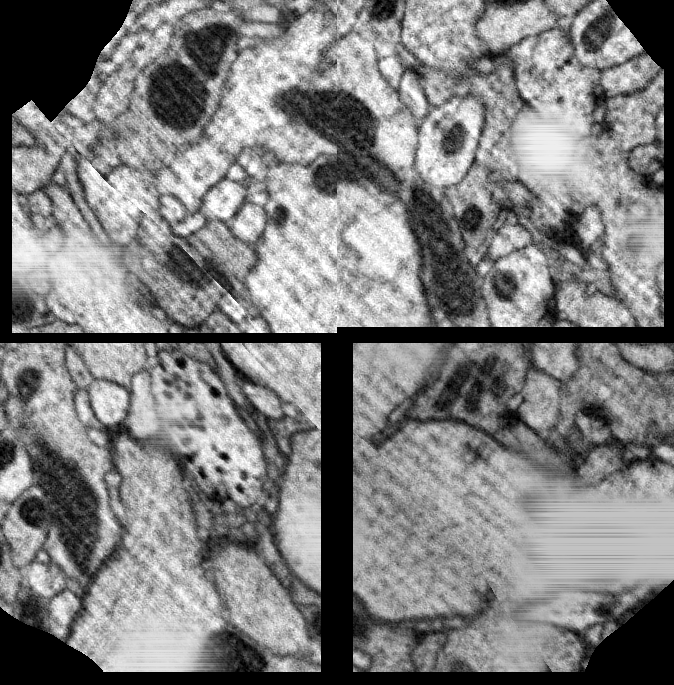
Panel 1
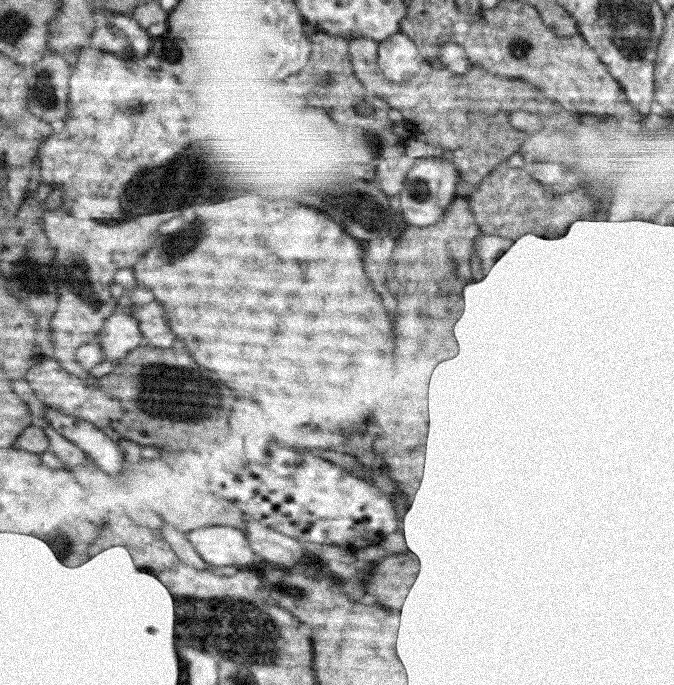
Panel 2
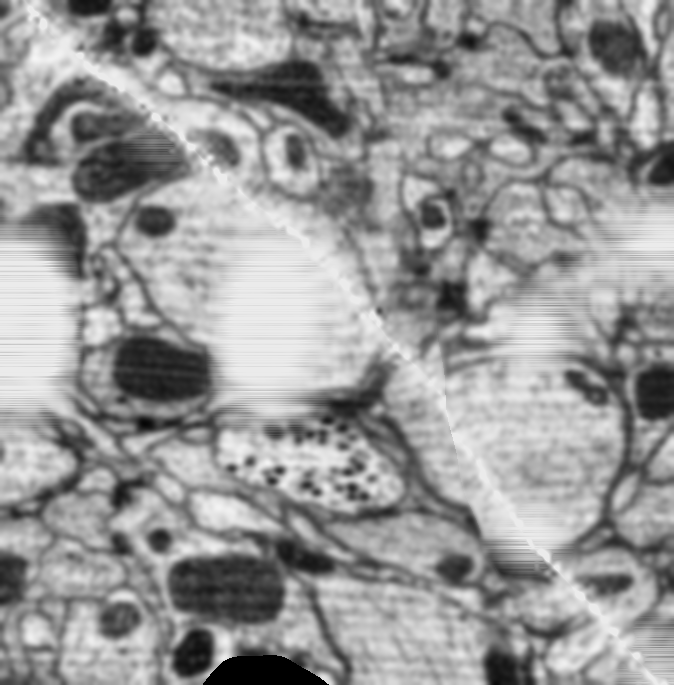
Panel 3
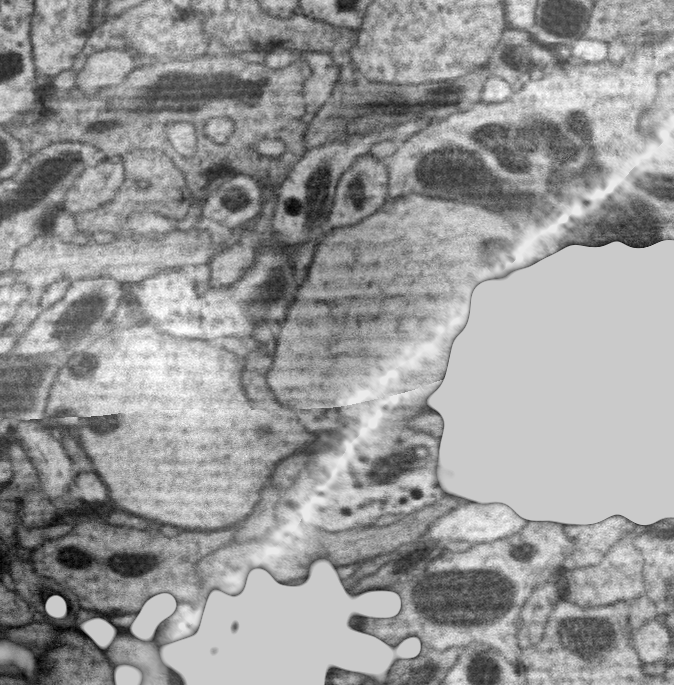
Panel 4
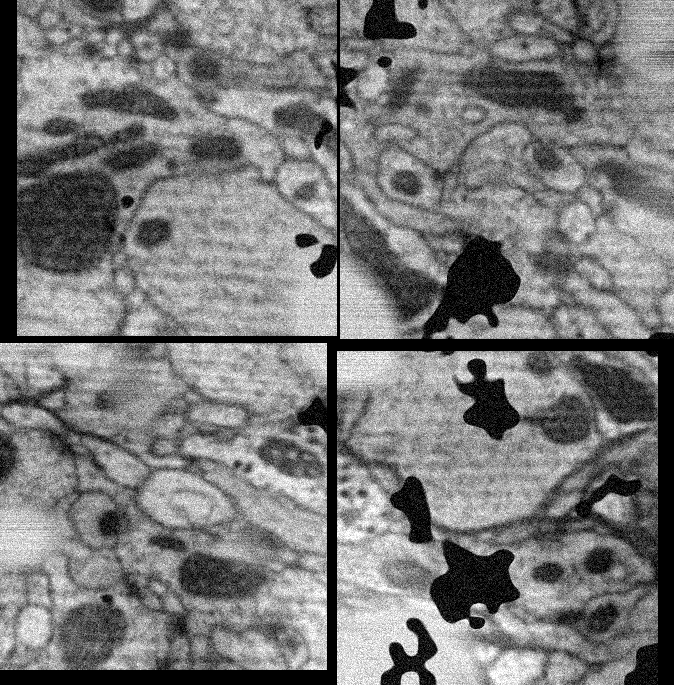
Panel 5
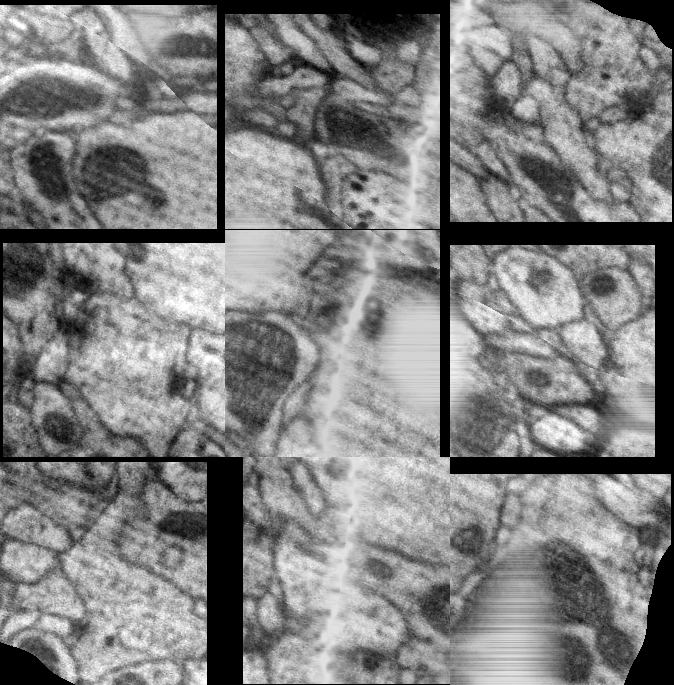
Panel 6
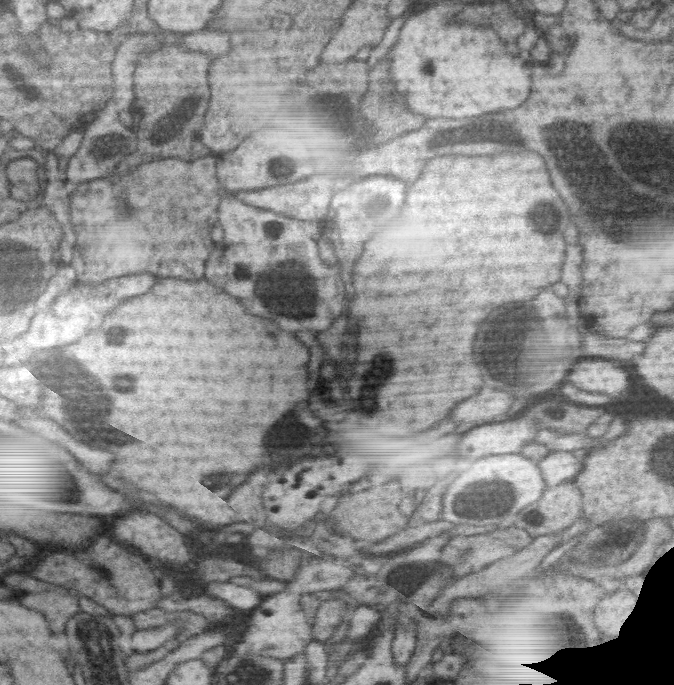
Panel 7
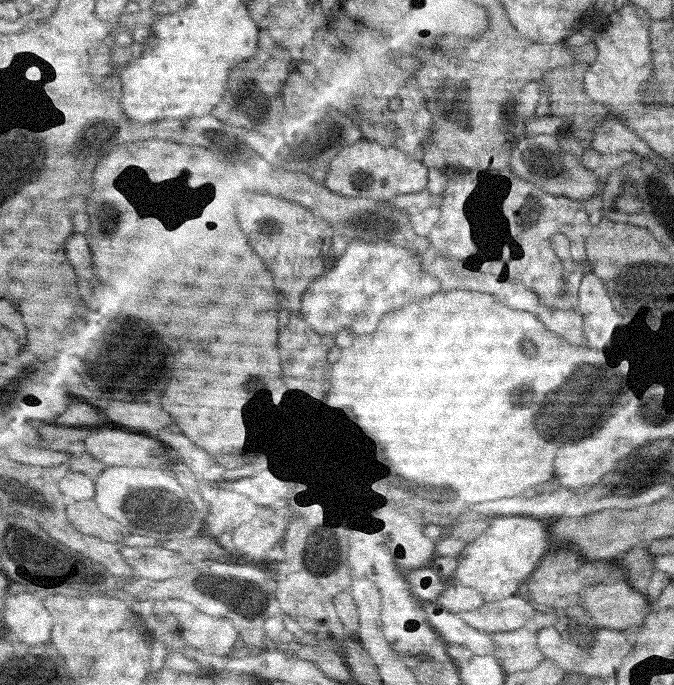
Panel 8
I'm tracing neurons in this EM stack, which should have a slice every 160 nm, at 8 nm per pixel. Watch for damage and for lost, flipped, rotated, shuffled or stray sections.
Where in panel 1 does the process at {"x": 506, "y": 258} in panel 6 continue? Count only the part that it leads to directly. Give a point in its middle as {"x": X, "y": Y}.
{"x": 110, "y": 401}

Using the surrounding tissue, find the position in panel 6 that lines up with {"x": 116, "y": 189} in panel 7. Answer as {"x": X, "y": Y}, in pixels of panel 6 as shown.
{"x": 81, "y": 392}

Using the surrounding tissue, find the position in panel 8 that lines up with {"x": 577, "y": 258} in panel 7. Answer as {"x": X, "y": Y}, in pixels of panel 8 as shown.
{"x": 88, "y": 261}

